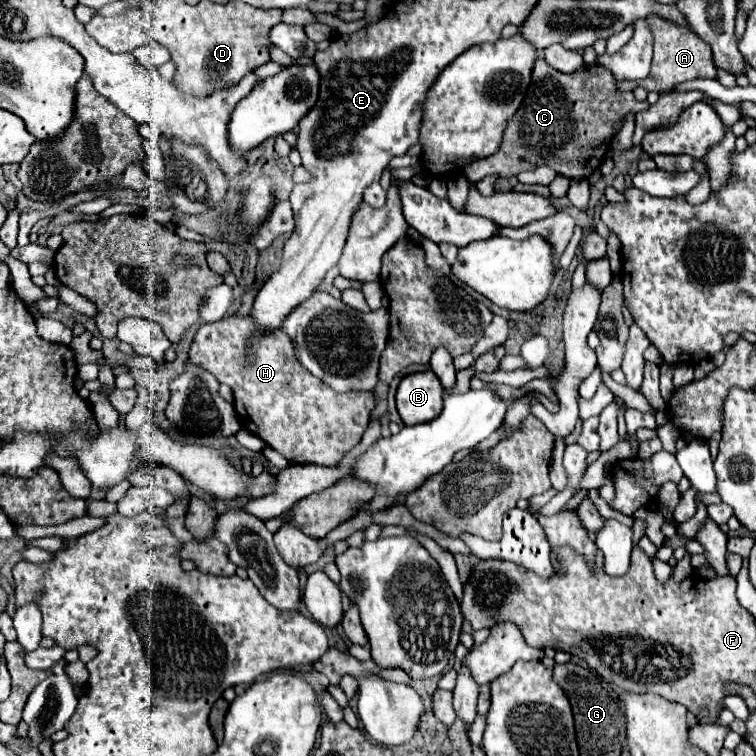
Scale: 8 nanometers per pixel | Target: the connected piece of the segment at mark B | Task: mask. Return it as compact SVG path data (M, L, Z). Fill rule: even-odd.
M432 371L406 375L396 392L396 407L404 425L436 419L442 411L442 385Z

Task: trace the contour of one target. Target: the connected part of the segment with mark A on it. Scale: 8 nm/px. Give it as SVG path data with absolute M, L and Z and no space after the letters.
M648 17L646 23L654 35L654 59L652 59L650 75L644 81L640 81L642 87L646 87L648 91L666 93L676 89L680 83L686 83L692 79L700 79L700 77L716 79L712 51L700 37L696 37L694 31L672 25L660 17Z

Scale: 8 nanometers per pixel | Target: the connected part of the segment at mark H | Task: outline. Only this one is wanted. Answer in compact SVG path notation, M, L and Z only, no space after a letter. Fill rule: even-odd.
M230 315L216 323L206 323L194 335L190 347L190 361L200 365L204 371L212 373L218 383L226 383L234 393L234 409L240 417L240 425L250 433L258 435L266 445L286 457L292 465L294 463L314 463L336 467L340 459L360 443L368 421L370 411L374 409L372 393L348 393L336 395L332 393L320 379L312 377L308 371L302 369L300 361L296 359L292 341L286 337L284 331L260 331L256 329L252 317L236 317Z

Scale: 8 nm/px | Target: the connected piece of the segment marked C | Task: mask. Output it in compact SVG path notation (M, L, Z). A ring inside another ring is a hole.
M542 57L536 59L532 69L532 83L528 97L516 111L504 131L504 143L492 157L472 161L464 167L464 175L476 183L486 175L514 177L522 171L532 171L540 165L552 167L556 173L570 179L590 177L600 163L612 141L612 125L626 113L644 111L648 103L634 99L634 93L620 93L614 75L602 67L602 73L580 69L576 73L560 73L552 69Z

